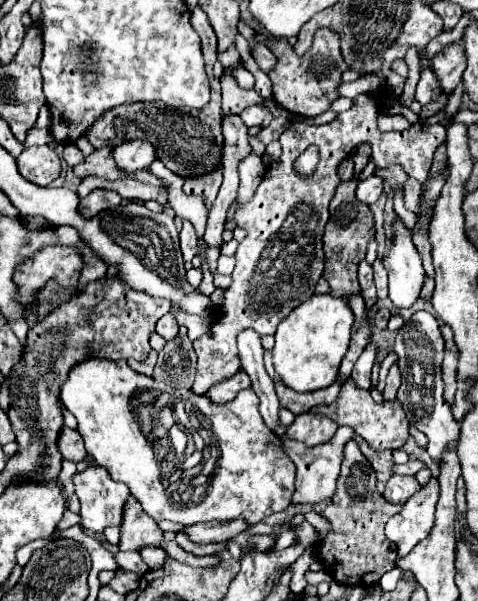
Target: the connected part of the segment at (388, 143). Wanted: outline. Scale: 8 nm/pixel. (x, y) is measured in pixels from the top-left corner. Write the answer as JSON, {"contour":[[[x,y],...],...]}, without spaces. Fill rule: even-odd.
{"contour":[[[360,94],[354,98],[352,108],[346,112],[340,112],[330,124],[314,126],[304,120],[294,120],[288,126],[288,130],[280,134],[280,138],[278,138],[282,144],[280,160],[266,168],[266,174],[256,190],[256,196],[248,204],[238,208],[236,216],[234,216],[236,224],[240,228],[246,228],[248,236],[238,244],[238,250],[236,250],[236,268],[232,272],[234,282],[228,288],[224,306],[220,308],[222,322],[210,326],[210,330],[206,334],[202,334],[198,340],[194,340],[194,350],[198,354],[198,370],[196,370],[196,380],[192,386],[194,394],[206,396],[212,386],[216,386],[216,384],[228,380],[232,374],[236,374],[236,370],[240,368],[238,350],[236,350],[236,336],[240,330],[254,328],[258,334],[274,334],[276,326],[280,324],[282,318],[286,318],[296,306],[304,304],[308,298],[314,296],[314,288],[324,272],[322,234],[324,234],[324,226],[328,222],[328,204],[334,198],[336,186],[340,184],[340,178],[336,178],[336,168],[344,158],[348,158],[352,154],[352,150],[358,144],[368,143],[372,147],[377,167],[387,168],[392,164],[398,164],[404,166],[408,176],[420,180],[422,184],[426,182],[430,166],[432,166],[432,156],[438,150],[438,146],[444,144],[444,140],[446,140],[446,128],[442,124],[426,122],[426,124],[412,124],[408,130],[397,131],[397,135],[392,135],[392,132],[383,133],[379,130],[377,122],[380,108],[384,106],[384,102],[386,102],[386,96],[382,96],[382,94]],[[310,144],[318,146],[320,162],[318,162],[314,176],[308,180],[302,180],[292,172],[292,162]]]}

